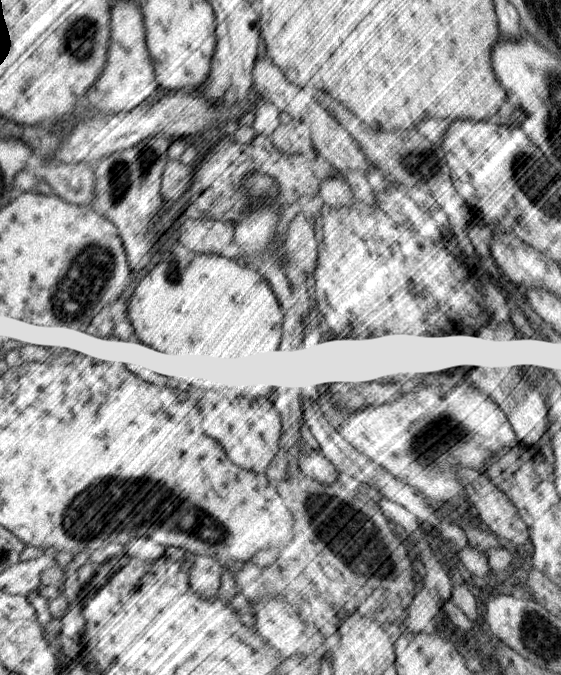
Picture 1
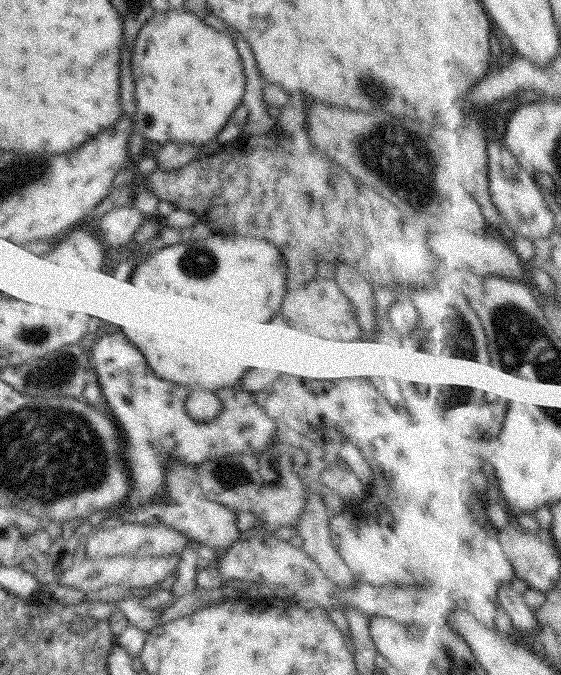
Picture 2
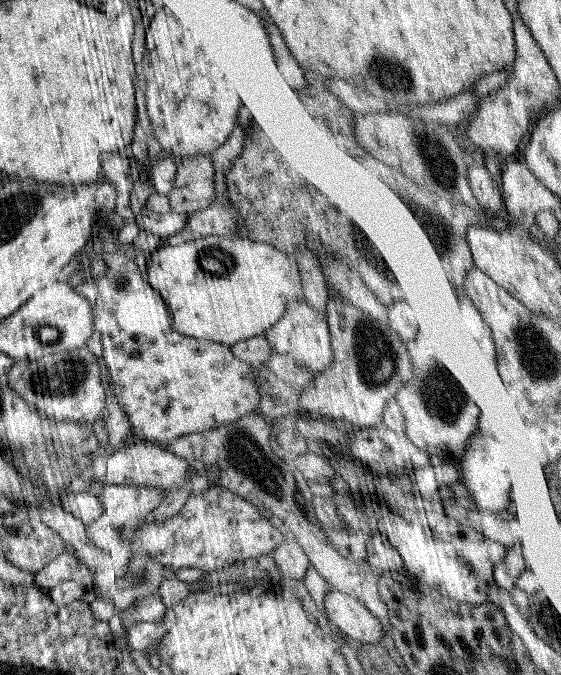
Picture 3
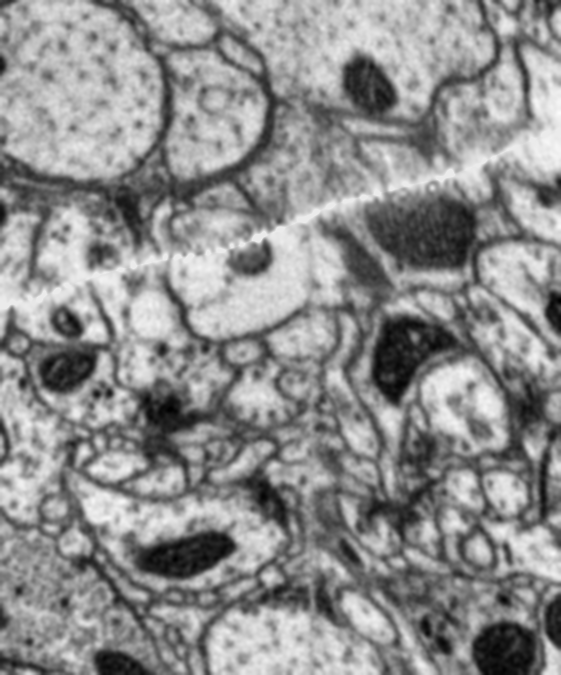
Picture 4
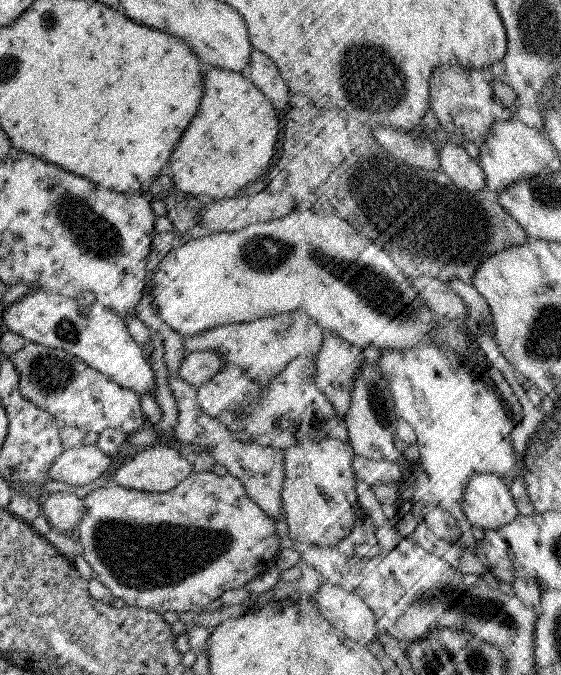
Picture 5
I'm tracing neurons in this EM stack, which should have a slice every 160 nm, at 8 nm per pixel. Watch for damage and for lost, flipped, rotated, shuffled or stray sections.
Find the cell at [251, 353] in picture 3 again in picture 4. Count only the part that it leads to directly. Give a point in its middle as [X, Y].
[238, 354]

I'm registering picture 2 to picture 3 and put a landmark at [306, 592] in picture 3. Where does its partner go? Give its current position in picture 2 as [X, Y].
[336, 609]

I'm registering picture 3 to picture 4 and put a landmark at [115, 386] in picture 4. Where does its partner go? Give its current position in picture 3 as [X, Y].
[97, 403]

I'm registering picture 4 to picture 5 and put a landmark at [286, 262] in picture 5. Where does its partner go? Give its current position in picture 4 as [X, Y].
[292, 259]

